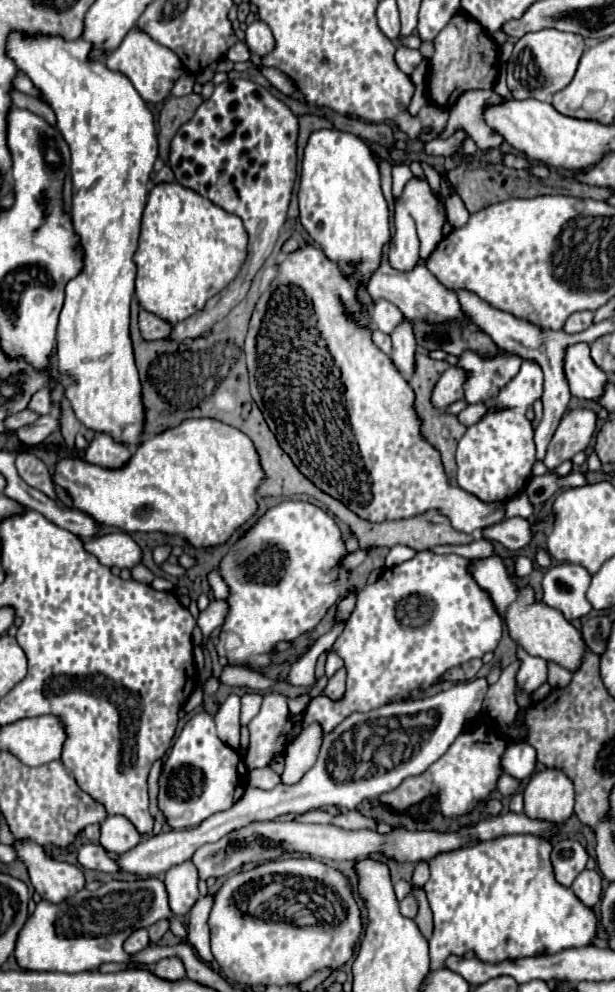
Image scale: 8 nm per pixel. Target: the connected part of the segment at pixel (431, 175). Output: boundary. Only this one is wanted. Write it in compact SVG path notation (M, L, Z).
M420 162L420 166L422 166L422 170L424 170L424 174L426 174L426 180L430 182L432 190L434 190L434 192L440 192L440 174L438 174L430 164L426 164L426 162Z

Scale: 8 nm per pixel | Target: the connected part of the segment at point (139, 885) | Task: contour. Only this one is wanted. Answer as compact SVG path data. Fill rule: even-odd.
M110 880L94 892L84 888L58 906L42 900L20 930L14 956L26 970L58 970L70 974L96 970L104 962L134 962L138 966L152 964L164 956L124 956L122 944L134 930L148 928L158 920L168 920L170 930L178 938L186 938L186 928L168 908L168 894L162 880Z

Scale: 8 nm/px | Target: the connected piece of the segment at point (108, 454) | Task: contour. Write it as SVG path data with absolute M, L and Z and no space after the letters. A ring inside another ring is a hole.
M96 434L96 438L86 448L84 460L100 468L122 468L130 460L130 448L114 442L108 434Z

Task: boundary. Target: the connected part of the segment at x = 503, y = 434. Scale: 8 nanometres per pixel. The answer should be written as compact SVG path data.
M524 360L518 376L488 402L492 404L492 410L460 438L456 450L456 482L462 490L474 494L482 502L508 502L526 488L536 460L534 430L526 418L526 410L534 400L542 398L542 382L544 376L540 366L532 360Z

